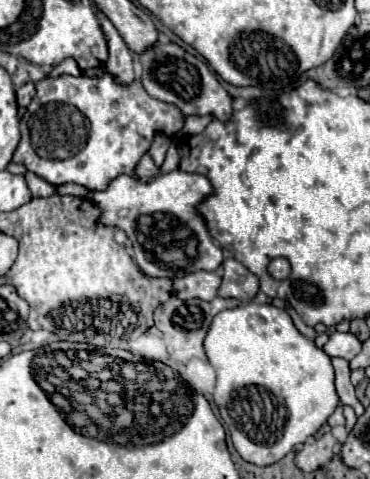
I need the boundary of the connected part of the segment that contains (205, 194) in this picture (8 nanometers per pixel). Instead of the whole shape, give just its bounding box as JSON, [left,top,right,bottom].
[90,171,222,277]

